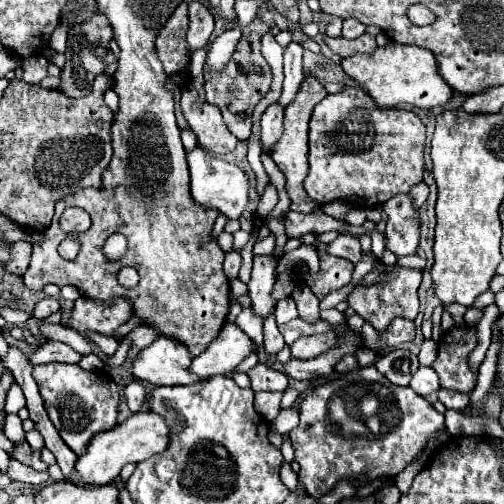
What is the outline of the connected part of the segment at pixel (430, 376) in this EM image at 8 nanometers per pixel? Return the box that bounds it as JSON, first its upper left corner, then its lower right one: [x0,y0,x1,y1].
[409,366,441,396]

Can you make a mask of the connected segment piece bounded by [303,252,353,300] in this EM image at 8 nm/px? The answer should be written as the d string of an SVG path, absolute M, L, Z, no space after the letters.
M319 252L319 260L321 260L319 274L315 274L315 276L307 274L303 280L313 290L313 294L321 300L329 292L339 290L339 288L343 288L343 286L347 286L351 282L353 264L349 260L345 260L345 258L329 256L325 252Z

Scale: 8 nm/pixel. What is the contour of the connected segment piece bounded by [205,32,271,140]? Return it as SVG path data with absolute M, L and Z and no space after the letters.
M255 32L243 34L239 40L233 58L227 62L227 66L221 72L207 72L205 70L205 92L207 102L217 106L223 114L223 120L227 122L227 128L239 138L247 140L251 136L251 112L255 104L269 92L271 86L271 68L261 56L261 38Z

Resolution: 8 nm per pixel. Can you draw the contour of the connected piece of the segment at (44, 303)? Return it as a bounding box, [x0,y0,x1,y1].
[33,298,61,318]

